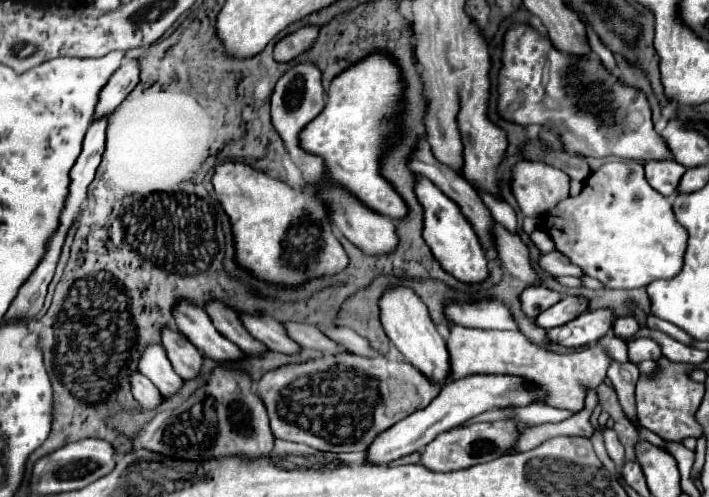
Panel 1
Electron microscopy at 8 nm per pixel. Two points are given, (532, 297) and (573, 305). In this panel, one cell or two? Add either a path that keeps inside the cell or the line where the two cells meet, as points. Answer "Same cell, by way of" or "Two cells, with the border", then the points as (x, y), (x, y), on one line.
Two cells, with the border (536, 319), (541, 312), (560, 302), (563, 296)

